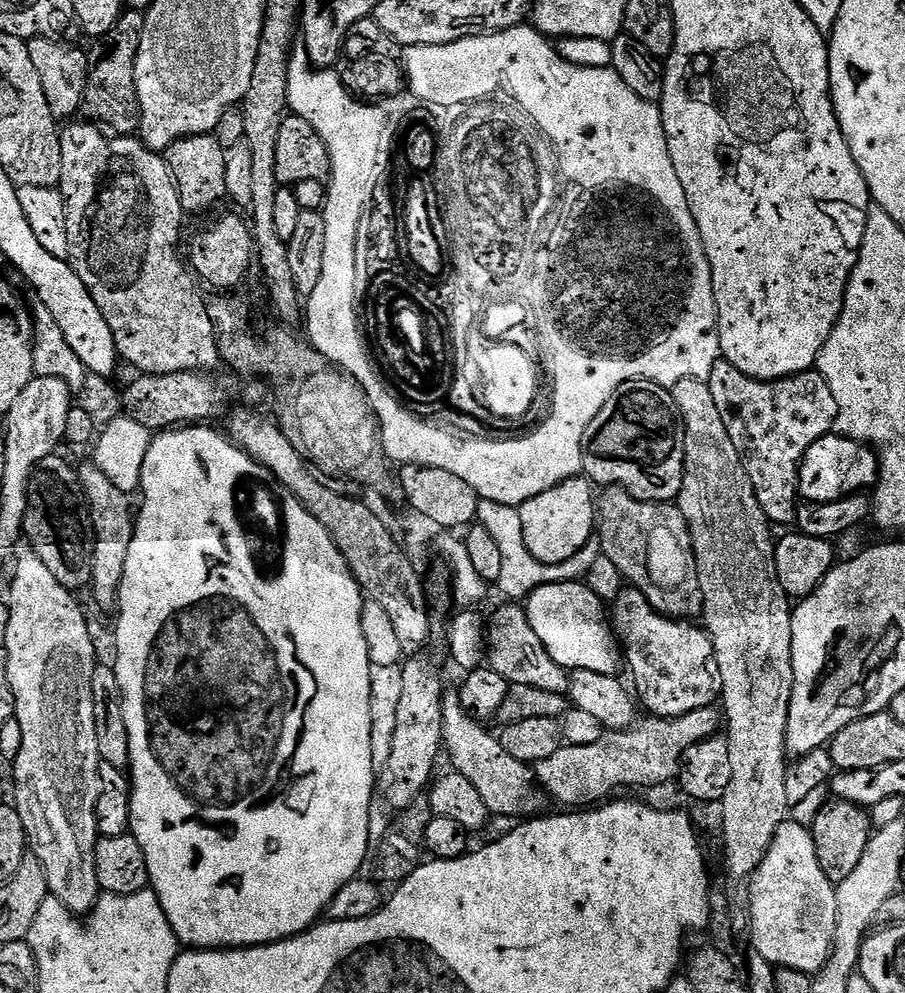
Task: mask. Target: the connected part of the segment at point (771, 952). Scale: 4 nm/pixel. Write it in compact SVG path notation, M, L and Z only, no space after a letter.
M795 822L783 824L774 838L771 850L766 854L762 866L750 881L748 893L748 915L750 917L751 947L766 962L776 968L802 970L809 974L821 972L832 957L832 947L836 937L836 885L830 882L818 864L814 838L807 827Z

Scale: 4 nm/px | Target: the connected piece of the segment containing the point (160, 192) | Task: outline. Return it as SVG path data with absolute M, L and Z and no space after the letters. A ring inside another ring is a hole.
M92 122L76 123L69 123L60 133L62 178L58 190L64 196L64 209L66 210L67 261L78 274L78 278L82 278L86 290L90 290L90 298L94 298L94 302L98 302L98 310L102 310L102 318L106 318L106 326L110 326L110 330L114 334L117 357L125 365L133 364L141 374L150 376L165 376L171 372L203 372L216 370L212 369L216 367L220 368L222 363L218 342L215 340L214 322L210 320L210 316L206 312L204 295L198 287L197 281L190 275L189 269L182 259L182 252L180 256L180 227L184 224L186 213L180 205L178 190L176 183L172 180L172 172L168 169L167 159L161 153L153 152L152 149L147 148L144 141L139 138L105 134Z

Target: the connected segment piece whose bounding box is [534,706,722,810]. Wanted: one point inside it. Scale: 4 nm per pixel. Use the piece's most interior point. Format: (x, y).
(649, 753)

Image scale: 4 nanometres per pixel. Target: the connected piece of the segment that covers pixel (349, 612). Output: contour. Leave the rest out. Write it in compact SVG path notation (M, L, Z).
M181 426L165 430L153 435L152 445L146 454L146 462L142 462L142 478L139 491L144 492L144 505L139 505L138 515L135 517L136 533L130 542L130 554L126 558L126 570L120 583L120 602L116 620L116 660L114 667L118 674L118 686L122 686L124 699L124 713L126 714L126 731L130 733L130 779L132 781L132 801L130 812L132 827L130 834L142 846L142 854L146 854L146 866L151 891L156 893L158 902L174 930L177 941L192 950L223 950L225 948L253 948L263 944L273 944L279 940L289 940L291 936L298 936L307 932L325 915L328 904L346 886L346 882L357 879L361 875L360 867L368 860L368 827L370 818L374 814L374 799L372 787L378 784L378 772L372 763L370 750L370 674L372 663L370 654L366 650L366 638L362 636L362 610L366 599L360 591L360 584L348 571L346 558L338 550L334 538L290 494L290 490L283 488L277 480L260 465L254 458L250 458L237 444L232 443L223 431L215 432L212 426Z

